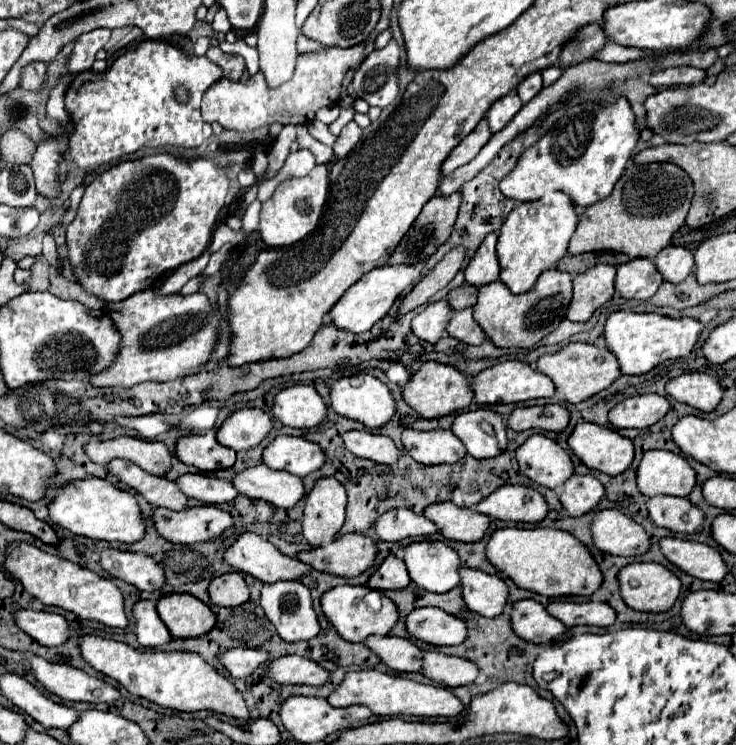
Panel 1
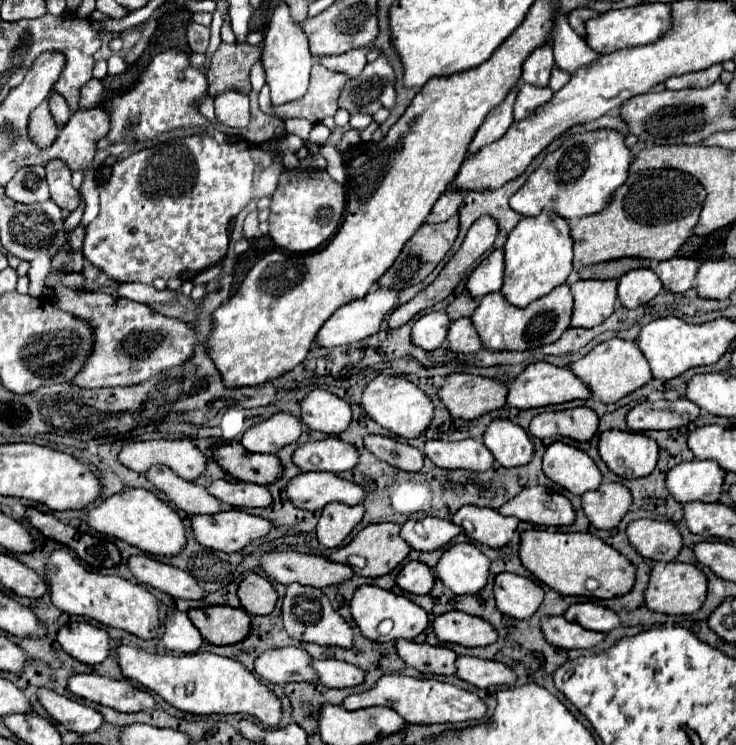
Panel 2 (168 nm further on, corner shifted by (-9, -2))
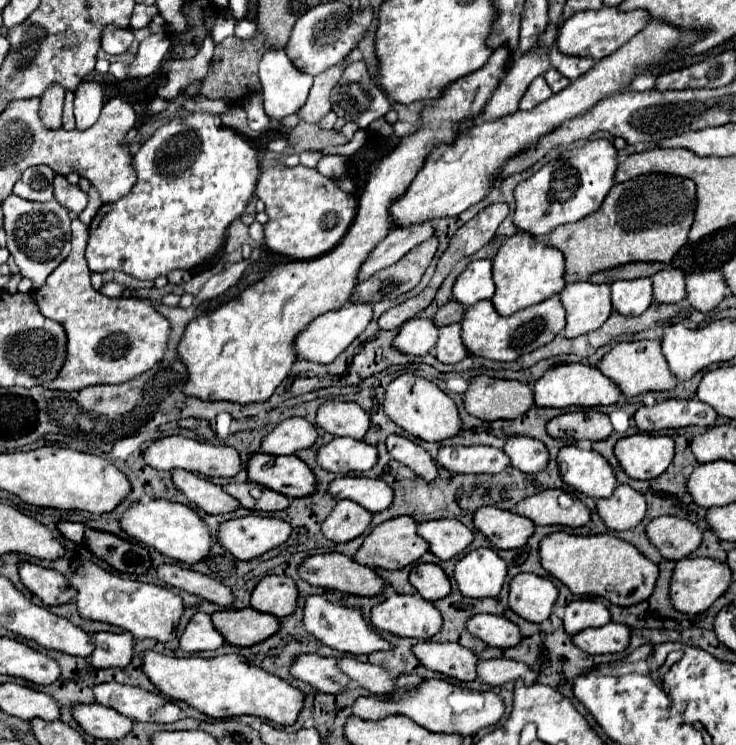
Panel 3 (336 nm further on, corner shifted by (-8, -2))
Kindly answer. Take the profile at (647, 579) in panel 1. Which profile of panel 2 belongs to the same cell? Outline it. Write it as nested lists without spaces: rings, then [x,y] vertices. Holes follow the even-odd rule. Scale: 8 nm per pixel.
[[[656,562],[650,576],[650,584],[646,588],[646,606],[662,614],[692,614],[700,610],[700,606],[706,600],[706,594],[708,594],[708,578],[694,564]]]

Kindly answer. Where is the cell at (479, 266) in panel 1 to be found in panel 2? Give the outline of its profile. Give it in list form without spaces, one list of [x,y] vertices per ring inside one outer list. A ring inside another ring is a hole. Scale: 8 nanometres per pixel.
[[[494,250],[468,276],[466,290],[474,298],[484,298],[486,294],[500,292],[502,276],[504,276],[504,254],[502,250]]]

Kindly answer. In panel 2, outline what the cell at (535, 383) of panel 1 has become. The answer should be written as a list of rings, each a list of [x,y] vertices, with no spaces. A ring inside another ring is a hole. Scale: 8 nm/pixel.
[[[536,362],[530,364],[512,384],[508,390],[508,406],[514,408],[540,408],[540,406],[552,406],[552,404],[564,404],[572,400],[586,400],[590,398],[590,388],[568,368],[558,368],[548,362]]]

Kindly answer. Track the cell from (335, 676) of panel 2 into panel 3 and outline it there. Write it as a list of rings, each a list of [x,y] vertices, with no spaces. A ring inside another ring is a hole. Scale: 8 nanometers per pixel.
[[[341,658],[337,662],[337,668],[349,676],[351,682],[355,682],[361,688],[367,688],[373,694],[387,694],[393,690],[393,680],[389,672],[381,666],[359,662],[355,658]]]

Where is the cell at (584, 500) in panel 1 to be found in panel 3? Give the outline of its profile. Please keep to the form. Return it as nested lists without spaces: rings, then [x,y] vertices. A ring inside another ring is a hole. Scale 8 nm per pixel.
[[[619,484],[609,498],[597,500],[597,514],[609,530],[629,530],[645,516],[645,496],[627,484]]]

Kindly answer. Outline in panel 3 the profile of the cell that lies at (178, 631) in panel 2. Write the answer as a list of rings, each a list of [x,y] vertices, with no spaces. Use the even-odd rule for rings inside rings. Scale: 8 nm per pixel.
[[[197,612],[191,616],[189,624],[185,626],[179,648],[183,652],[201,652],[201,650],[217,650],[225,644],[223,636],[213,628],[209,614]]]

